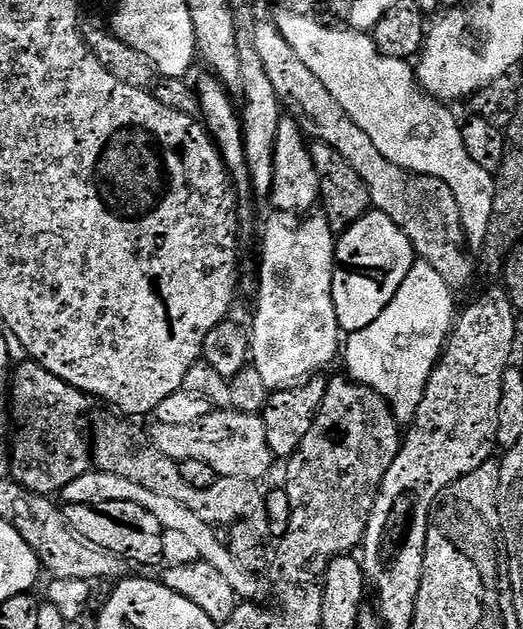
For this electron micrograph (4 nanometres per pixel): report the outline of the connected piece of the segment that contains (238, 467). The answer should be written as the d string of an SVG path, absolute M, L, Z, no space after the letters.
M211 410L197 421L184 426L153 423L150 435L154 443L176 461L193 460L206 462L216 471L217 477L246 478L263 481L263 476L272 468L274 453L263 419L259 415L237 412L235 410Z

